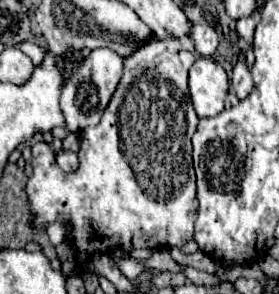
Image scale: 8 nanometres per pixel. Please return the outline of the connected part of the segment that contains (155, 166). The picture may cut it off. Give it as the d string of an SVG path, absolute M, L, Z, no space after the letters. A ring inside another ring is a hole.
M190 37L148 41L148 45L142 45L136 53L132 53L132 57L126 57L124 75L100 125L88 127L80 133L80 165L76 171L62 171L54 155L48 155L46 141L40 139L32 145L34 171L26 183L32 227L46 229L54 221L62 223L68 239L76 247L78 265L94 253L108 253L116 247L126 253L132 249L184 247L194 237L198 199L190 137L196 131L198 115L190 101L188 69L196 59L198 53Z

